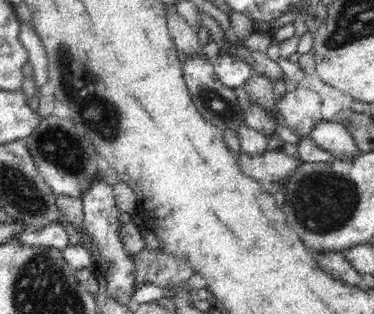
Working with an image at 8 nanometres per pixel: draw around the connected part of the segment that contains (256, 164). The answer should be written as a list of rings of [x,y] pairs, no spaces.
[[[281,149],[267,150],[261,155],[237,154],[237,162],[243,173],[264,186],[281,181],[284,177],[291,176],[293,171],[301,165],[302,161],[293,158]]]

